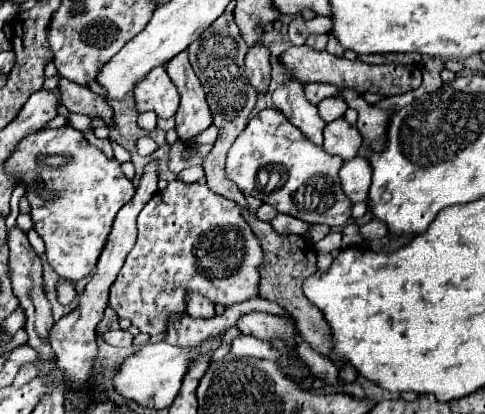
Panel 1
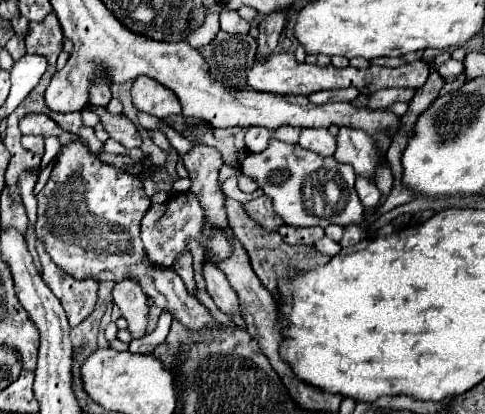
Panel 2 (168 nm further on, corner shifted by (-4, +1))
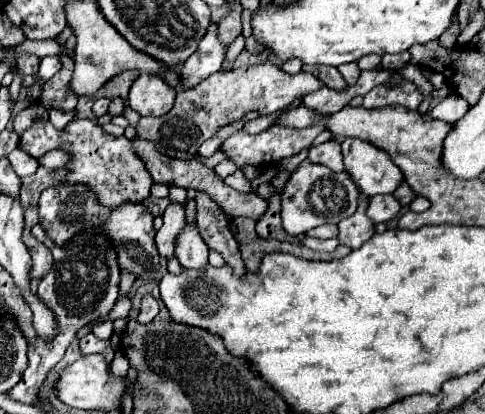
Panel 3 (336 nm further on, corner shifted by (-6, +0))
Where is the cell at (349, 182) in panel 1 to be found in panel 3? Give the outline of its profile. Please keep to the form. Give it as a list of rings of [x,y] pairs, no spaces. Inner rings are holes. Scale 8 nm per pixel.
[[[374,196],[374,198],[370,198],[370,206],[366,210],[366,216],[376,224],[390,222],[396,218],[400,208],[402,206],[394,196]]]

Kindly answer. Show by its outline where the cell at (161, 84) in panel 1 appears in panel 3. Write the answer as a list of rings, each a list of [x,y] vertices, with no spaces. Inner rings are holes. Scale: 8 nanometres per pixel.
[[[140,74],[128,94],[132,110],[140,116],[164,116],[172,108],[176,88],[168,86],[160,76]]]

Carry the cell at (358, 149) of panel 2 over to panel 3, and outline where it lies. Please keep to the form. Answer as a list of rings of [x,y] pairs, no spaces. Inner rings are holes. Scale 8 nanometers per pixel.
[[[346,138],[342,142],[344,166],[354,184],[366,196],[394,194],[404,182],[402,170],[390,160],[388,152],[360,138]]]

